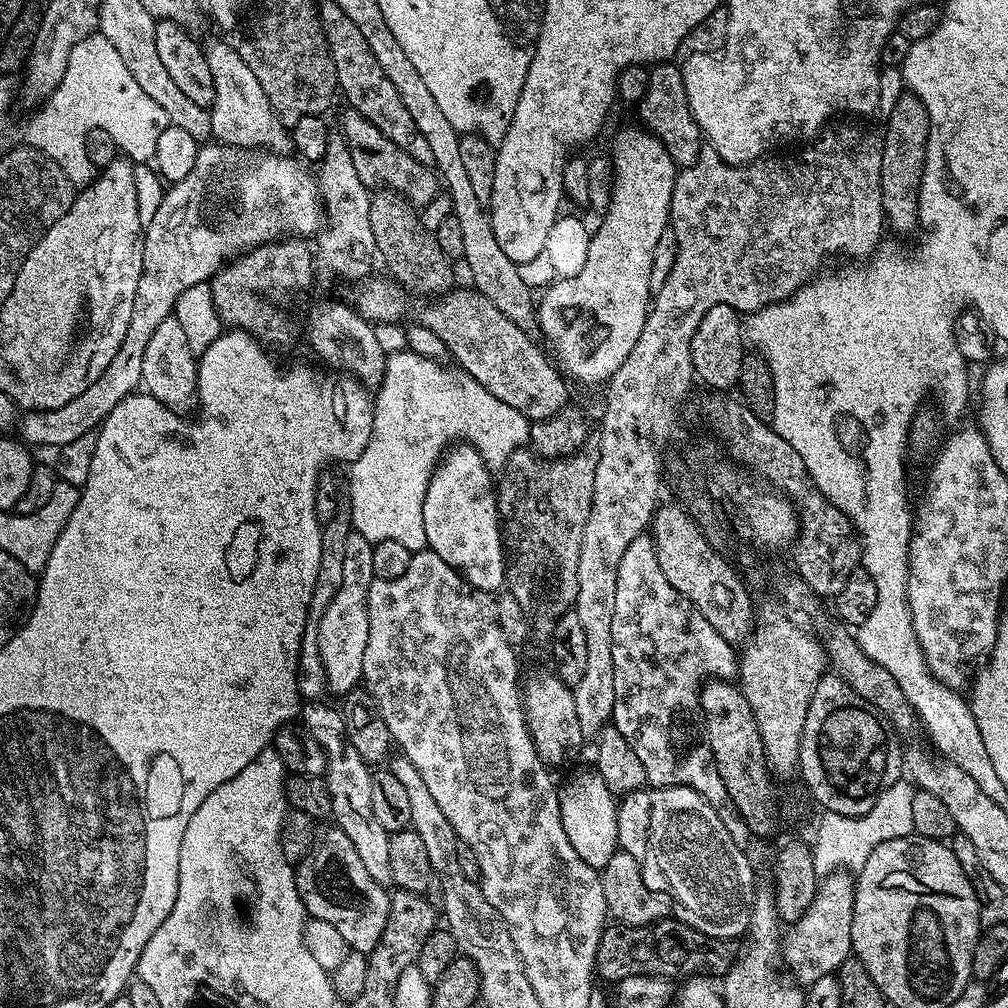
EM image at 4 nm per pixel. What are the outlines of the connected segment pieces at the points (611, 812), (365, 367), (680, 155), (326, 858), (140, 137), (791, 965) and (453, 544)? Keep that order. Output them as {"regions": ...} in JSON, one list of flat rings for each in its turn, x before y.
{"regions":[[[588,768,572,775,559,789,559,813,566,838,578,853,578,858,597,870,607,869,610,858,619,849,617,842,616,798,602,781,602,776]],[[351,303,316,304,308,312,308,340,324,360,341,364,345,373,359,380,365,388,375,390,383,382,388,353,382,350,374,334,373,325,363,320]],[[661,62,651,65,648,88,638,103,638,109,640,109,639,123,659,138,677,166,688,168,700,157,702,147,700,127,686,98,686,82,679,63]],[[331,826,312,845,310,858,295,865,296,885,304,903,305,913,312,920,330,922,354,952,371,954,378,946,388,922,388,907,392,901,389,889,374,882,366,870,354,842,346,838,339,826]],[[98,30,74,46,64,77,48,95,40,111,44,112,29,118,23,143,40,149,58,162,75,186,87,186,94,179,94,167,86,150,86,136,91,128,106,130,125,157,148,162,154,157,158,138,169,126,166,110,162,110,162,106,148,97,138,82,134,82,110,38]],[[844,870,831,872,829,876,825,876,819,881,814,894,814,902,810,902,810,910,806,910,806,914,802,914,802,918,798,918,798,922,791,925,789,932,792,933,789,936,787,933,786,939,782,944,782,964,795,983,807,986,818,982,818,978,833,975,840,971,842,962,846,962,853,955,850,926,854,922,855,889,855,879]],[[463,442,449,447,430,478,422,506,422,520,426,530,426,545,442,562,463,570,464,581,483,592,499,593,506,584,506,553,500,511,496,505,496,484,493,473,471,444]]]}

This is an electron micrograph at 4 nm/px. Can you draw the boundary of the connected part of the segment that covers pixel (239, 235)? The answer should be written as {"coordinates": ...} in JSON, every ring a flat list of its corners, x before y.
{"coordinates":[[208,142,200,146,197,150,197,157,194,161,194,168,186,178,173,183,171,187,165,191,161,200,161,205,155,211,154,218,150,220,144,230,144,249,142,250,142,278,138,278,138,294,134,294,134,311,130,314,130,326,126,326,126,338,122,338,122,346,118,346,118,354,114,354,114,362,110,362,110,366,106,366,106,370,102,370,102,374,98,374,98,378,90,386,86,386,86,390,82,390,82,394,78,394,78,398,70,398,70,402,66,402,66,406,62,406,58,410,46,410,45,412,25,411,19,417,18,433,19,439,25,445,41,444,44,448,53,448,59,450,64,448,70,442,74,442,77,438,82,438,82,434,96,432,100,425,104,423,104,419,110,414,110,410,114,410,114,406,118,406,122,402,122,398,131,395,137,391,142,384,142,354,146,354,146,345,150,342,151,335,154,334,155,327,158,322,162,322,166,317,173,315,176,310,176,303,182,294,182,290,190,290,190,286,195,284,206,284,211,281,212,277,224,267,226,262,231,262,237,256,249,252,252,248,261,248,263,244,275,244,277,240,285,238,312,238,321,231,322,225,326,220,326,209,323,200,320,199,320,185,317,177,308,173,309,165,301,162,295,155,281,154,279,152,270,152,267,150,253,150,251,148,229,148,227,144,219,142]]}

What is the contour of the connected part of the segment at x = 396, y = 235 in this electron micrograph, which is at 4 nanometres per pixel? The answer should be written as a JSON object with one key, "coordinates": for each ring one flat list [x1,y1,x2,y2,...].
{"coordinates":[[391,186,381,187,371,193,370,226,374,229,374,242,379,259,384,259,387,275,404,285,409,293,417,292,424,298,436,298,452,291,453,261,442,254,435,235,424,228,421,213,403,194]]}

